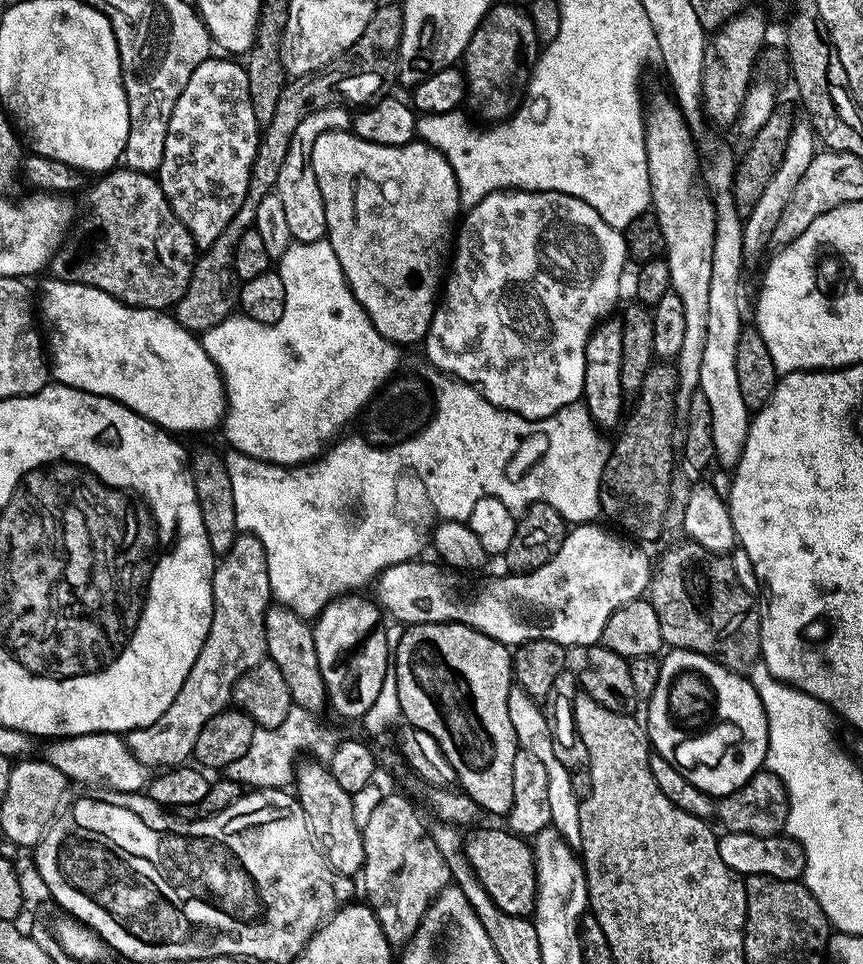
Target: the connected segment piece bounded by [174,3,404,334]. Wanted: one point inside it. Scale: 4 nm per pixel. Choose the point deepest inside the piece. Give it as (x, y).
(210, 298)

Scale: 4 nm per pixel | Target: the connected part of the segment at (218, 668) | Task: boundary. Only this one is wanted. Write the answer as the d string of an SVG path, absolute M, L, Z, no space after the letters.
M251 534L237 535L234 546L223 553L221 560L224 561L221 564L219 561L212 573L210 630L206 642L202 642L202 650L198 650L198 658L194 658L194 666L190 666L190 674L186 674L186 682L182 682L182 690L178 690L178 698L170 702L170 710L158 722L127 733L128 748L150 770L183 765L187 761L184 759L192 756L202 726L229 707L232 687L238 678L265 659L268 647L264 615L274 597L262 542Z

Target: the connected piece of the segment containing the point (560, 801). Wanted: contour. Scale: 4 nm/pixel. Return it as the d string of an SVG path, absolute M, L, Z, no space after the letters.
M514 686L508 695L508 709L510 710L510 723L514 726L517 745L523 751L534 754L542 766L546 766L546 779L548 780L548 797L550 798L551 827L556 828L558 834L573 850L579 849L582 842L582 826L580 825L580 799L574 794L572 785L572 772L554 754L554 738L550 734L548 719L544 717L544 709L537 701L526 694L519 686Z

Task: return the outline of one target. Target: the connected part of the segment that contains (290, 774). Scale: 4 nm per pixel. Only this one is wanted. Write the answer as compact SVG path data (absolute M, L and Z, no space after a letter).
M293 705L290 712L286 714L286 719L281 726L272 728L258 726L254 732L253 741L246 754L232 762L224 769L224 776L227 780L236 781L241 786L248 788L282 788L287 789L295 781L298 759L298 750L306 748L315 740L326 740L325 755L327 757L334 754L334 750L344 739L343 733L328 732L318 723L313 713L305 708Z

